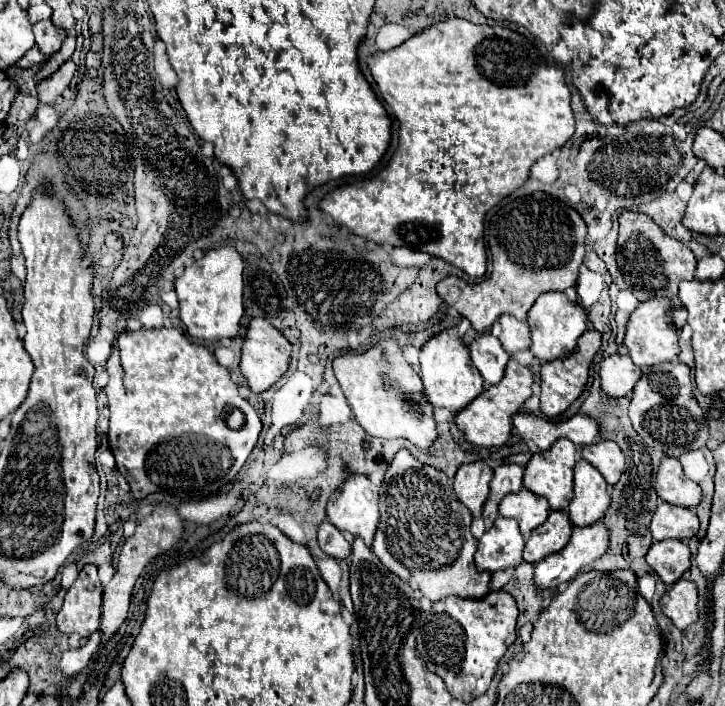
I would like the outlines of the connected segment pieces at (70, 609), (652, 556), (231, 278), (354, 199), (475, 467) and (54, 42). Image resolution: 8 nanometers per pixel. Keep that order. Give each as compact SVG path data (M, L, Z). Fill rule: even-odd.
M86 564L76 582L68 588L64 604L56 616L56 626L64 634L78 632L90 636L102 620L102 584L94 564Z
M662 540L652 542L646 554L646 562L662 578L662 582L670 586L688 572L690 556L692 554L682 540Z
M220 246L208 250L200 260L184 270L176 280L176 294L180 300L180 320L186 326L188 336L208 342L222 338L234 338L240 330L240 318L244 316L244 260L234 246Z
M464 18L442 20L442 22L422 30L420 34L408 38L404 44L400 44L388 52L372 54L368 58L368 68L378 84L380 96L392 108L392 116L400 122L398 148L382 172L378 172L372 178L362 178L362 180L356 180L352 184L342 184L342 186L334 188L330 194L326 194L322 198L320 210L324 214L328 214L338 226L348 228L352 234L356 234L364 240L372 240L376 244L390 244L390 246L404 246L410 250L420 250L420 252L438 256L446 262L458 266L460 270L464 270L472 278L484 276L486 274L484 222L482 222L484 214L500 198L512 194L516 188L520 188L526 182L526 178L530 174L530 166L538 158L550 154L556 148L562 148L570 140L570 136L574 134L574 118L572 118L572 110L570 110L570 90L566 86L564 72L558 66L546 62L546 56L540 54L540 50L534 46L534 42L530 38L526 38L524 34L514 32L510 28L504 28L504 26L484 26L484 24L466 22Z
M484 462L462 464L454 476L454 492L456 496L470 508L472 516L480 516L482 504L490 492L490 480L494 470Z
M46 20L46 22L38 22L34 26L34 36L36 36L36 44L44 52L44 56L52 56L56 50L60 50L68 32L54 26L52 20Z

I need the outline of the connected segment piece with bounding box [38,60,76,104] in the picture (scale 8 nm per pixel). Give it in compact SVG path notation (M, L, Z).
M68 60L64 62L50 78L44 78L40 84L38 84L38 98L42 102L56 102L58 96L62 96L62 92L68 88L72 76L74 76L74 70L76 70L76 64L74 60Z

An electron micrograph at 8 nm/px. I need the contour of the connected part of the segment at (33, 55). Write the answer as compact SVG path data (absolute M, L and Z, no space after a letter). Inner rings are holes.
M34 46L34 48L30 48L30 50L22 56L22 60L18 62L18 66L20 66L20 68L30 68L32 64L40 64L42 60L44 60L44 56L42 56L42 54L36 50L36 46Z

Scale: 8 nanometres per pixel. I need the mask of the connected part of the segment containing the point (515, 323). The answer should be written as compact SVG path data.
M504 314L504 316L500 316L500 324L502 324L500 342L506 348L506 352L514 354L518 350L530 348L530 328L526 322Z

